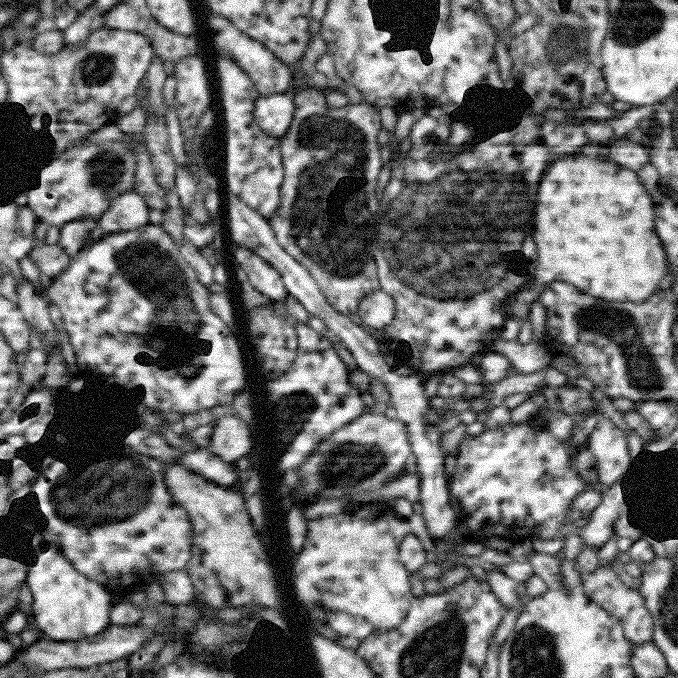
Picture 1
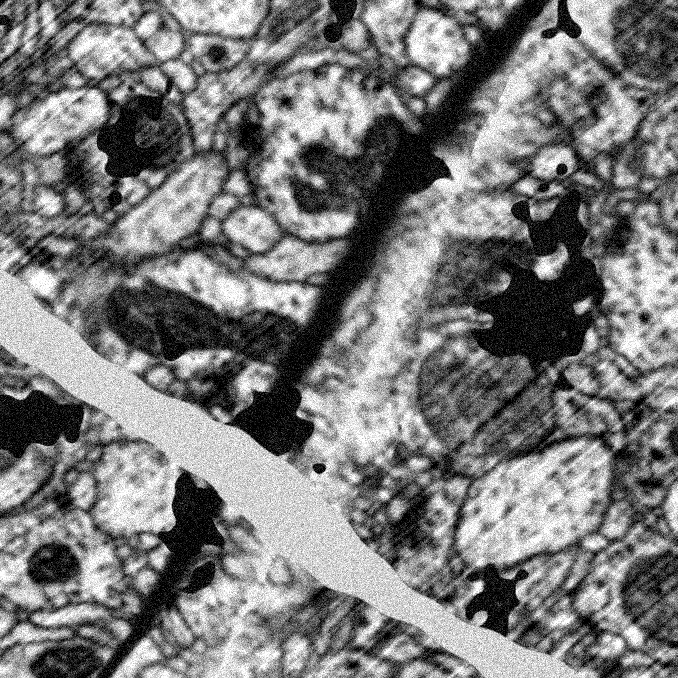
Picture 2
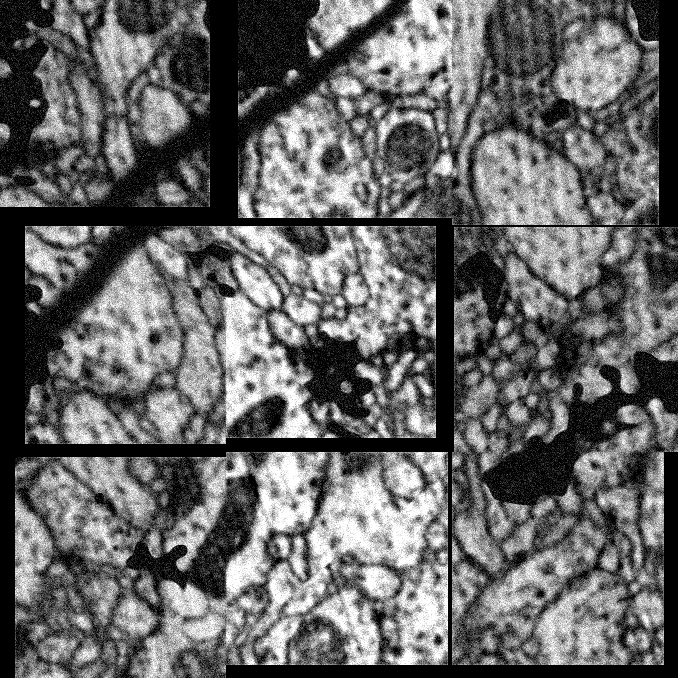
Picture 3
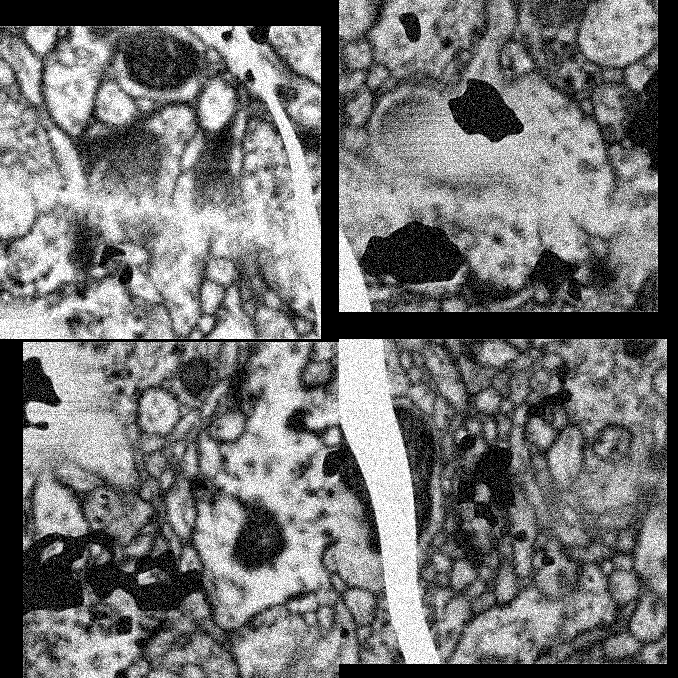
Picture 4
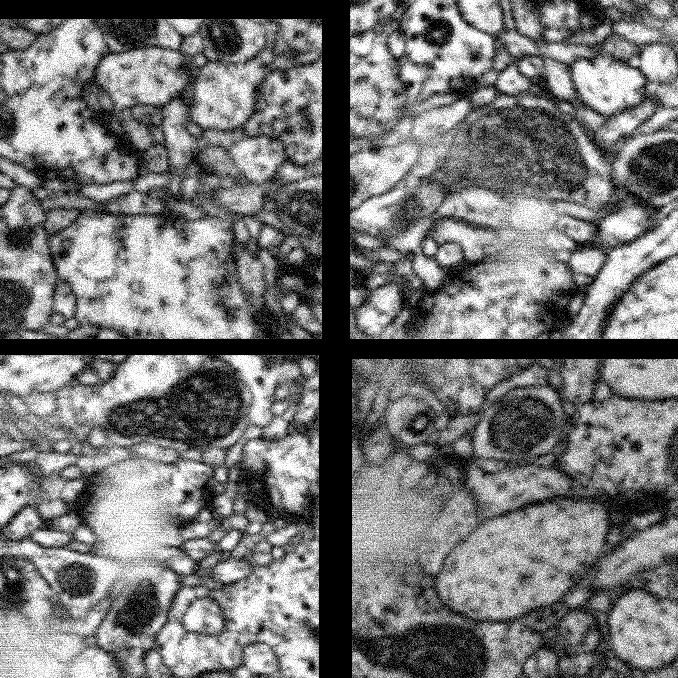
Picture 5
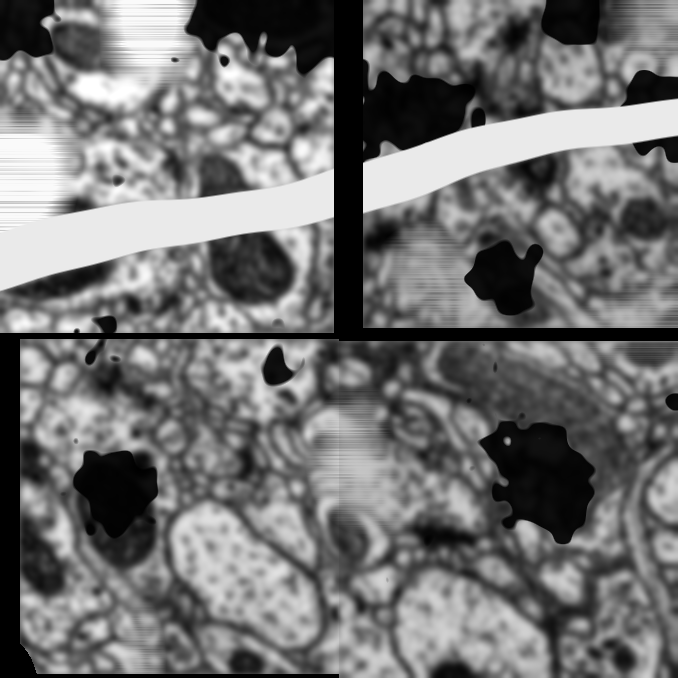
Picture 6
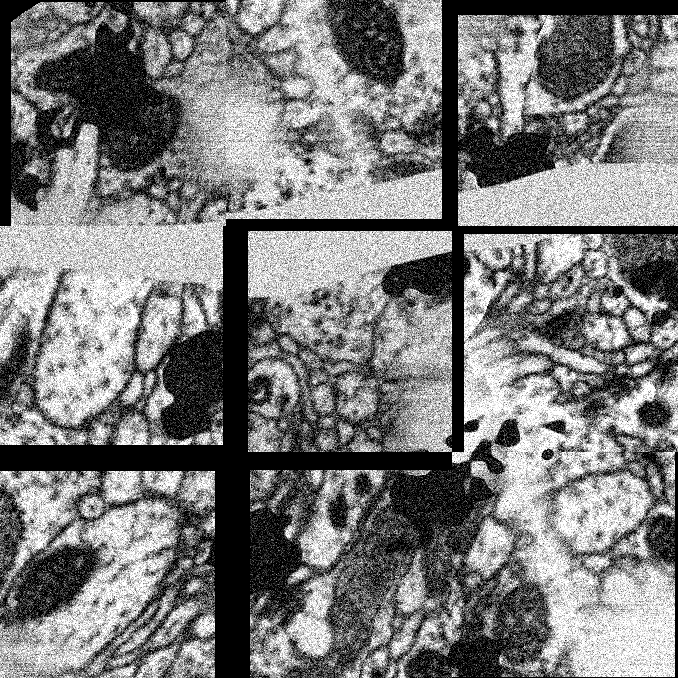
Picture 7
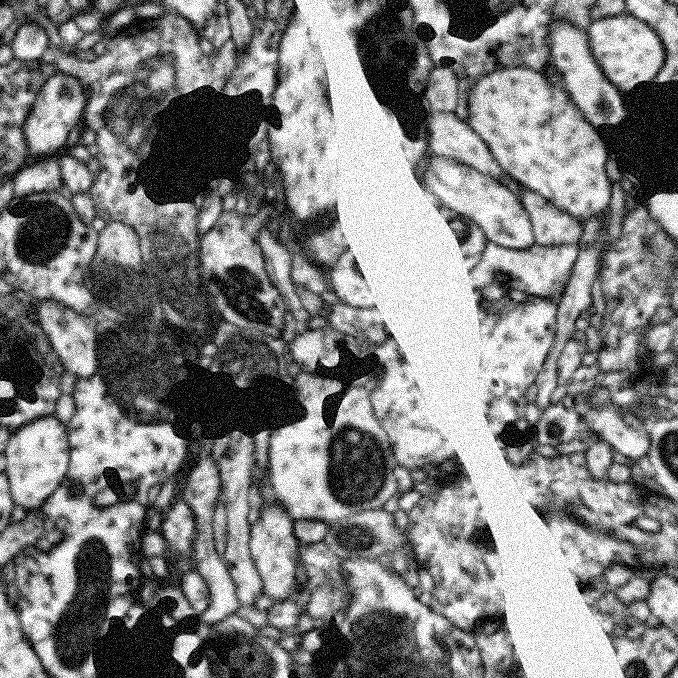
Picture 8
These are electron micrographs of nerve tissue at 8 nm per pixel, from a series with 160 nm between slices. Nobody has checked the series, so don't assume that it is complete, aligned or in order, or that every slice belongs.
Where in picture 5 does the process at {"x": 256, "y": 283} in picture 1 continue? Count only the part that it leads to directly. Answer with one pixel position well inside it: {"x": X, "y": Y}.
{"x": 383, "y": 304}

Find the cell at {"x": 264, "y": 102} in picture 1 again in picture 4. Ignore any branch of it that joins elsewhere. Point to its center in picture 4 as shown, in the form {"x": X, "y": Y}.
{"x": 218, "y": 101}

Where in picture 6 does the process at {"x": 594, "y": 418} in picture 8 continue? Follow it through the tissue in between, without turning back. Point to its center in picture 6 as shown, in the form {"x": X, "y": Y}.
{"x": 25, "y": 364}

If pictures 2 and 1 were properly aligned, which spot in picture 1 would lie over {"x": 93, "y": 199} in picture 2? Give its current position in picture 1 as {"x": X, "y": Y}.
{"x": 154, "y": 560}

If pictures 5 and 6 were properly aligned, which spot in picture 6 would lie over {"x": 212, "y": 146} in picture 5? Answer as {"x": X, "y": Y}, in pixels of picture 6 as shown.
{"x": 529, "y": 174}

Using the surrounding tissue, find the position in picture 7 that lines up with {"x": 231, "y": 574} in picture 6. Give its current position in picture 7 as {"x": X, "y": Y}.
{"x": 93, "y": 294}

